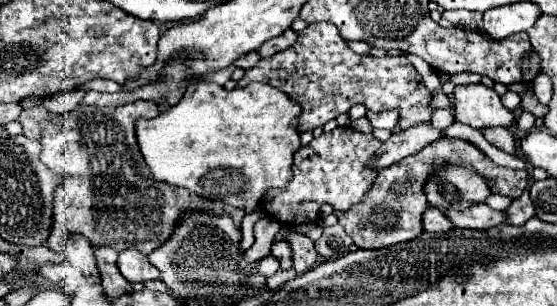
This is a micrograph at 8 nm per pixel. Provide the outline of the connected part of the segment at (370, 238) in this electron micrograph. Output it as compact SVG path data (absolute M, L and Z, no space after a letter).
M440 138L432 144L428 144L418 154L412 154L408 158L402 158L400 162L392 164L388 170L378 172L372 188L364 194L362 202L352 204L346 212L338 216L338 224L346 230L346 234L354 240L358 248L384 248L390 244L398 244L404 240L412 240L418 234L422 234L422 212L428 208L426 196L424 196L424 182L430 176L430 172L436 166L442 166L442 162L452 162L458 166L466 166L490 182L492 194L502 194L508 198L518 198L528 184L528 172L526 170L512 170L496 166L490 158L486 158L476 146L472 146L466 140L458 138Z

